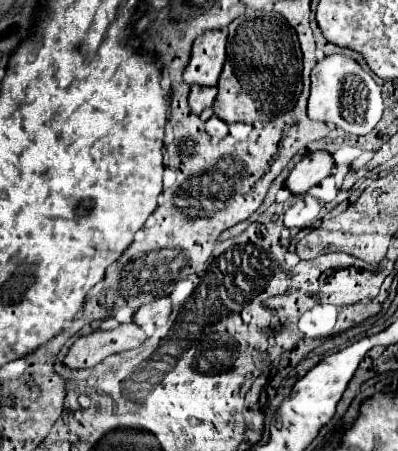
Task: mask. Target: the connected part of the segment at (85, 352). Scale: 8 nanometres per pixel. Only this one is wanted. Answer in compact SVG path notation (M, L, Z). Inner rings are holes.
M133 322L121 324L115 330L107 330L107 332L95 330L73 342L67 356L63 358L63 364L71 370L93 368L109 354L119 354L125 350L139 348L143 340L145 340L143 330Z

